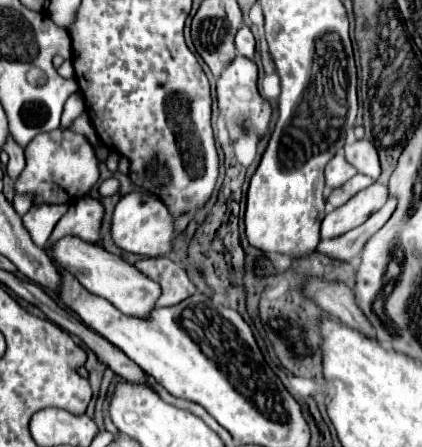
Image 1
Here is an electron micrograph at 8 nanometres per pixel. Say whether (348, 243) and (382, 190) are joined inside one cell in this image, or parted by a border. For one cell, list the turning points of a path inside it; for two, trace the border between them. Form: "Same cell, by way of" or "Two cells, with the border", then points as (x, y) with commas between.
Two cells, with the border (321, 240), (340, 237), (340, 235), (344, 235), (344, 233), (359, 227), (368, 217), (379, 211), (386, 204), (386, 201)

